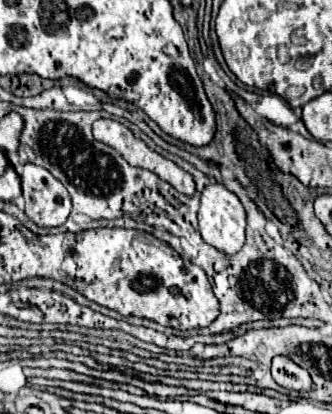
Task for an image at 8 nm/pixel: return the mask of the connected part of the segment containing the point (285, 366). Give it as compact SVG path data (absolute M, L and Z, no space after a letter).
M276 356L272 360L272 376L274 376L274 380L282 388L296 390L296 392L308 392L308 390L312 390L310 374L304 368L300 368L298 364L294 364L286 356Z

